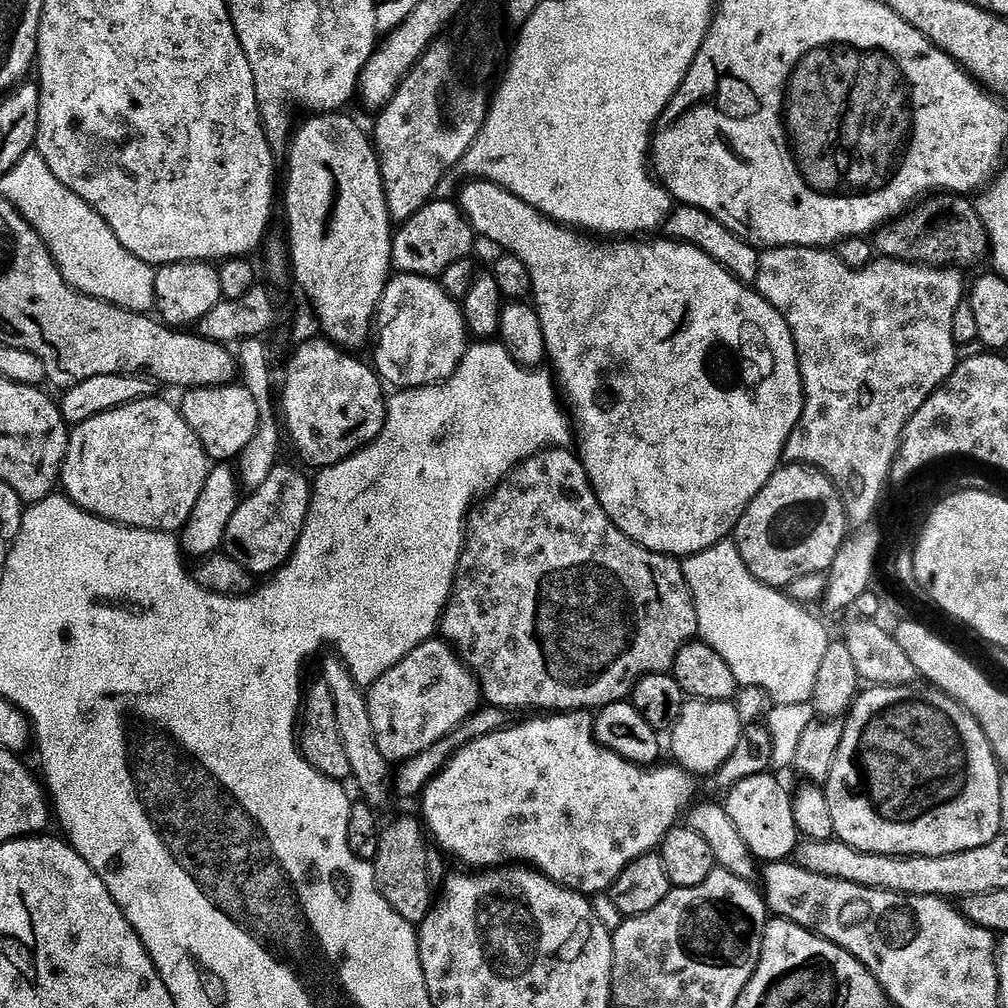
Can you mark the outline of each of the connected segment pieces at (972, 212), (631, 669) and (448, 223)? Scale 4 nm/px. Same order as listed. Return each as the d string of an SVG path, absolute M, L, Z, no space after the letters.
M940 194L937 195L935 198L928 198L923 201L919 206L913 207L911 211L907 214L895 219L892 221L891 224L879 229L875 233L874 236L874 248L877 253L881 257L884 258L891 258L894 260L903 260L910 264L922 264L930 268L947 268L951 266L953 269L956 270L965 270L964 268L972 268L975 264L980 264L989 259L990 256L990 245L988 242L988 231L986 230L986 226L982 222L982 218L980 217L977 205L975 203L971 204L971 199L968 196L958 196L955 194Z
M553 448L539 452L537 456L524 461L519 468L512 469L512 475L484 499L473 507L469 515L456 587L444 608L438 632L475 672L483 699L491 707L501 710L509 708L512 712L519 708L537 708L540 714L563 714L580 709L599 710L608 704L627 701L636 683L645 675L671 673L682 648L697 639L700 630L694 598L684 577L681 561L674 556L646 550L622 534L618 526L614 526L606 510L602 510L602 502L598 502L598 494L593 490L584 464L575 451Z
M433 198L426 207L418 210L414 218L403 221L395 229L392 238L392 267L405 276L426 276L438 278L454 262L467 260L473 254L472 247L478 237L472 231L459 203Z

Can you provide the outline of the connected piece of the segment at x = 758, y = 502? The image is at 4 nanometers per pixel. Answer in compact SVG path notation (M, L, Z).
M785 463L749 502L748 509L736 523L734 543L754 578L772 588L784 590L794 582L794 578L802 578L802 574L827 573L849 539L848 528L848 511L834 481L811 464Z

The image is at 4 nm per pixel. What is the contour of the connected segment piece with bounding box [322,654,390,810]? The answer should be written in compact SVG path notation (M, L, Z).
M328 654L324 660L324 676L322 683L328 687L334 698L334 714L338 718L338 734L342 734L342 746L346 746L346 754L350 757L350 770L354 784L360 787L365 801L373 808L380 810L388 800L390 792L390 762L378 750L378 738L374 738L374 726L370 722L368 697L365 689L350 674L347 664L339 655Z

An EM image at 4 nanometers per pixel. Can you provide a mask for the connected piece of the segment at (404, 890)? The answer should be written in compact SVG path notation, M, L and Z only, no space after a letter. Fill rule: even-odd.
M400 816L380 834L380 849L374 861L376 889L406 922L420 925L434 907L432 880L428 877L428 848L424 845L426 832L421 821L412 816Z

